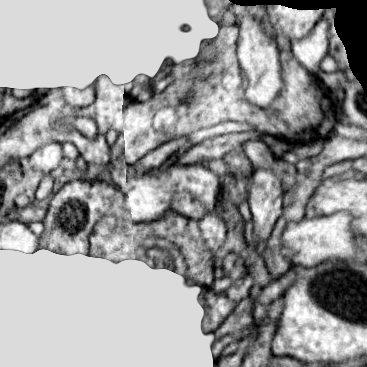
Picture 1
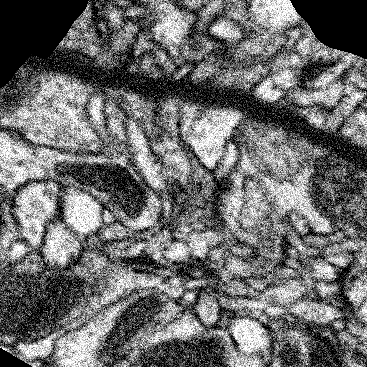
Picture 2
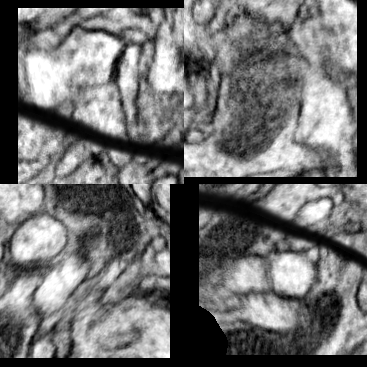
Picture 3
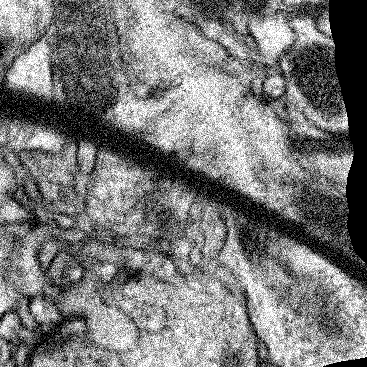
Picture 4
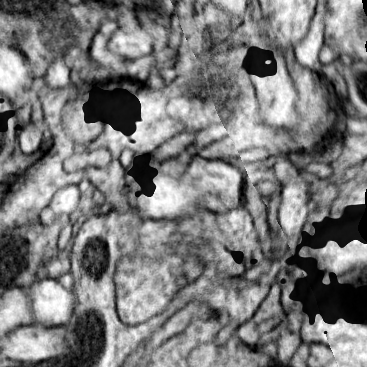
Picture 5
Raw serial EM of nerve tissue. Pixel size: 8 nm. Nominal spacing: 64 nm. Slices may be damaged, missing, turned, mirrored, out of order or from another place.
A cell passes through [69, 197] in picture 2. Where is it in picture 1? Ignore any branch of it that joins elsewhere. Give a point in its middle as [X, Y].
[12, 244]

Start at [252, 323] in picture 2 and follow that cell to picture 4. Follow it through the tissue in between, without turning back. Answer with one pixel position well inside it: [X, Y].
[274, 38]

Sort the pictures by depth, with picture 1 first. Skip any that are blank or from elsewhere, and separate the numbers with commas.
1, 5, 3, 4, 2

